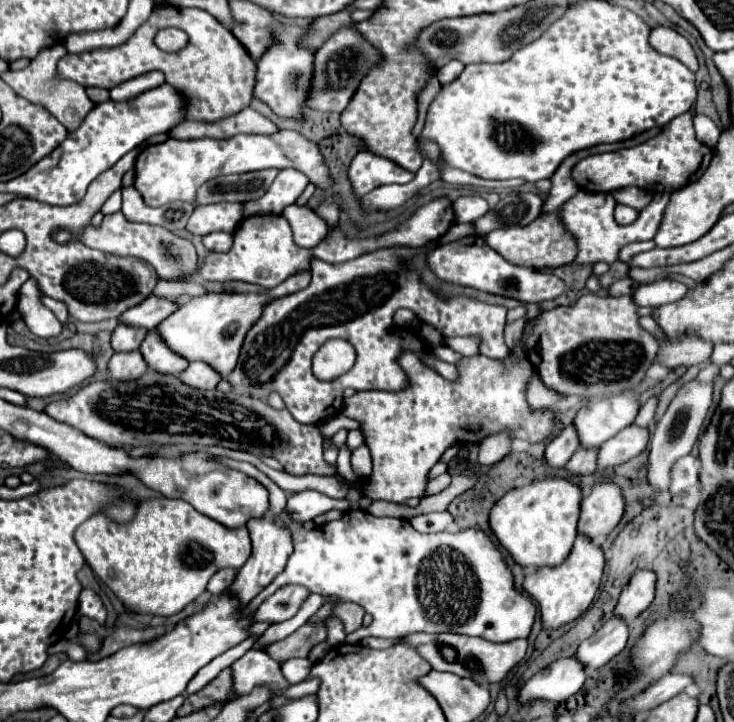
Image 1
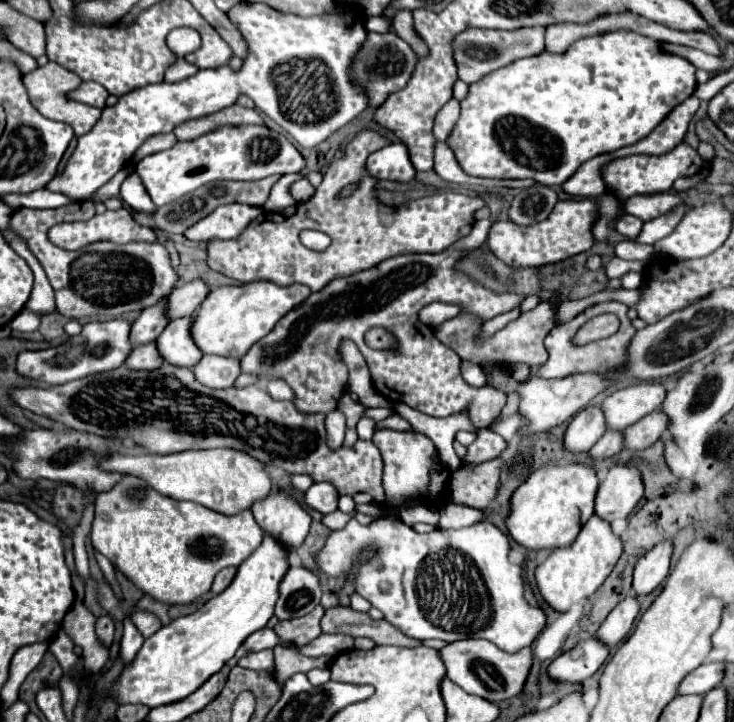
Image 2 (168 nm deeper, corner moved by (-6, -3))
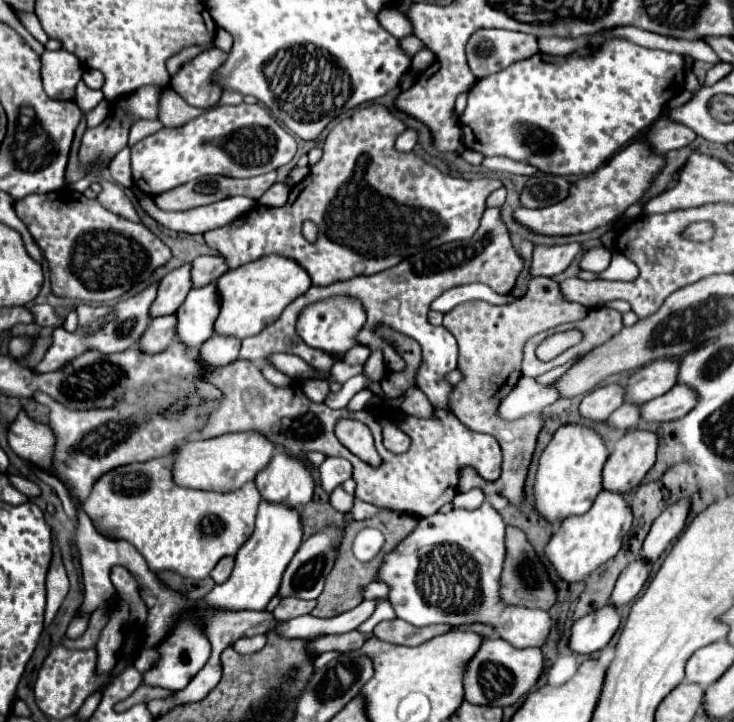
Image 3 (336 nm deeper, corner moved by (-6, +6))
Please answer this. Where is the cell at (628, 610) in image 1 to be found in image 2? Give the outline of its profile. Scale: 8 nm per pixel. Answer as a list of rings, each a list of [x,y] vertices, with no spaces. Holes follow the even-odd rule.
[[[662,540],[636,562],[632,584],[636,596],[644,596],[652,592],[658,584],[662,584],[662,580],[670,572],[670,558],[672,558],[672,540]]]

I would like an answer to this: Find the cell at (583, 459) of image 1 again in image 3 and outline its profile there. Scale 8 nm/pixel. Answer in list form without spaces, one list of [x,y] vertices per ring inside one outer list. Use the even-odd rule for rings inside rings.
[[[624,403],[622,407],[618,407],[610,417],[608,417],[608,427],[612,429],[622,429],[622,431],[630,431],[638,425],[640,421],[640,407]]]

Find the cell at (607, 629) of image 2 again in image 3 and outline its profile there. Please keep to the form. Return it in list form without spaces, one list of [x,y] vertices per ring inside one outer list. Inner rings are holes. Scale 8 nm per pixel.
[[[642,559],[628,565],[622,571],[622,575],[618,577],[618,583],[616,583],[612,597],[610,597],[610,605],[616,609],[622,609],[626,603],[634,601],[634,597],[644,587],[646,579],[648,579],[648,565]]]

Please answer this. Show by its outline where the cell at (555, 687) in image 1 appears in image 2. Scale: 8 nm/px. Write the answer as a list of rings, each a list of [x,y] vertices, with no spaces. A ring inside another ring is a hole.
[[[598,638],[578,642],[572,650],[562,652],[550,666],[548,672],[558,682],[582,682],[590,678],[608,658],[610,648]]]

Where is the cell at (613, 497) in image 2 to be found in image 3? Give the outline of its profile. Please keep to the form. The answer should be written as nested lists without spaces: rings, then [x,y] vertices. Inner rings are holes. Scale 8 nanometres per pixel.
[[[628,431],[608,457],[602,471],[602,485],[606,491],[630,493],[640,485],[648,469],[656,461],[658,437],[650,431]]]

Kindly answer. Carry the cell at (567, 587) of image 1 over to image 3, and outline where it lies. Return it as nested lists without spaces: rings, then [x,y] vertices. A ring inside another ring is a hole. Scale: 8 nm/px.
[[[602,491],[588,513],[562,521],[562,525],[558,527],[558,531],[552,535],[550,543],[544,549],[546,559],[552,563],[552,567],[556,569],[562,581],[580,583],[594,569],[604,565],[608,559],[612,559],[620,551],[622,537],[628,533],[630,525],[632,525],[632,513],[624,497],[618,493]]]

